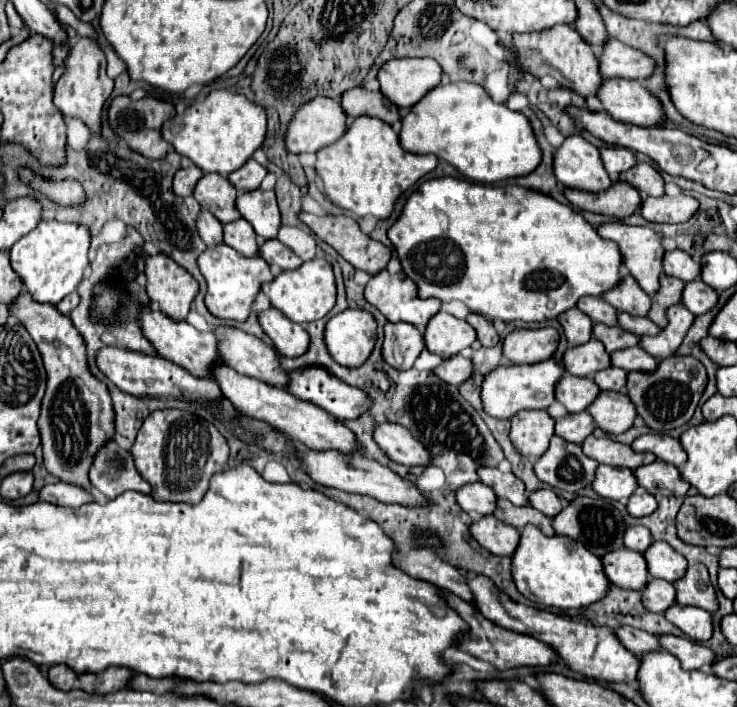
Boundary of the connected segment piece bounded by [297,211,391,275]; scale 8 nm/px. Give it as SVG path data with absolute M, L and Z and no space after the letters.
M301 211L297 215L305 225L309 225L309 229L321 239L325 241L327 245L331 245L345 261L349 261L355 269L361 269L361 271L367 271L371 275L379 273L381 269L385 269L389 257L391 257L391 249L387 249L383 243L371 239L369 235L365 235L361 229L359 229L359 223L353 219L353 217L347 217L347 215L313 215L313 213L305 213Z

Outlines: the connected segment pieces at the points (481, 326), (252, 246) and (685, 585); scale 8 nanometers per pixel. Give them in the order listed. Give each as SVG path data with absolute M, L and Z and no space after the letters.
M469 313L465 321L477 331L477 341L479 341L483 347L493 347L493 345L497 345L499 335L497 335L497 331L493 329L493 325L491 325L485 317L475 315L475 313Z
M237 219L223 225L223 243L239 251L241 255L257 255L257 237L245 219Z
M689 565L687 573L675 581L675 601L681 605L701 607L705 611L715 611L715 589L709 581L709 573L705 565Z

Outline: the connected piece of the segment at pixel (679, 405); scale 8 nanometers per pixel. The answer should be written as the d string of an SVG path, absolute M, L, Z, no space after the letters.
M671 355L659 361L653 373L629 371L625 391L627 391L627 397L633 401L637 415L645 421L645 425L657 433L667 433L669 429L677 429L685 425L693 417L705 385L707 385L707 373L701 361L697 361L691 355L681 359L679 355Z

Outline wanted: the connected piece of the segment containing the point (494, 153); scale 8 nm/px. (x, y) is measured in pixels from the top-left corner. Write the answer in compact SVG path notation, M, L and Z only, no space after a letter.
M449 83L433 87L401 119L401 147L415 153L433 153L477 183L495 183L531 173L541 161L529 119L495 103L477 83Z

